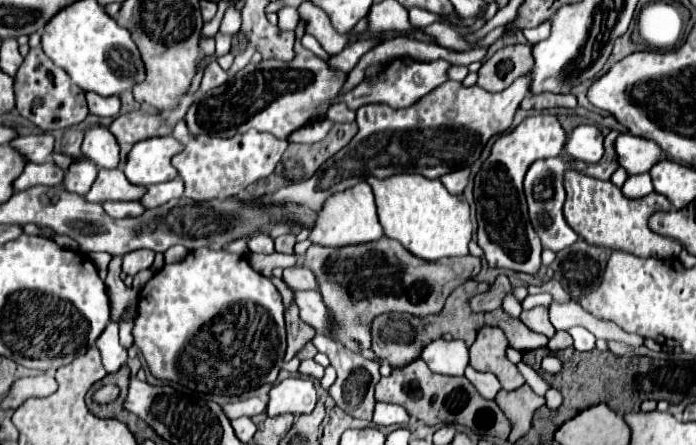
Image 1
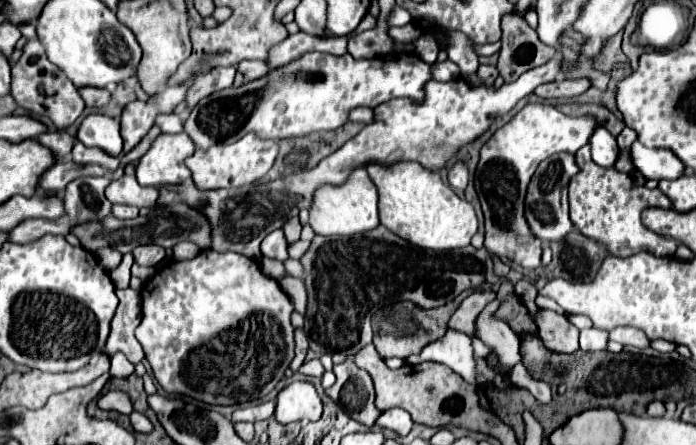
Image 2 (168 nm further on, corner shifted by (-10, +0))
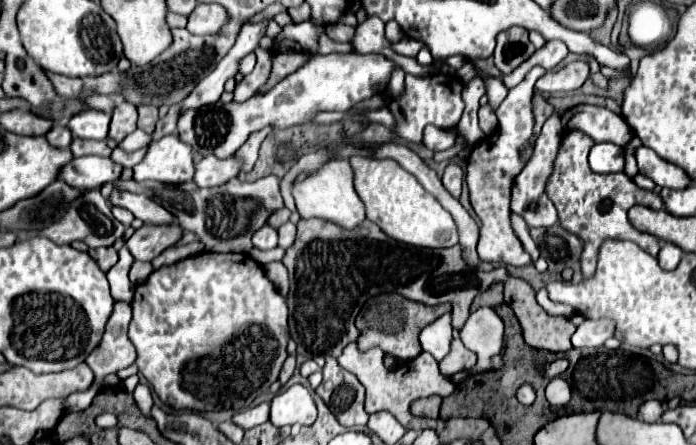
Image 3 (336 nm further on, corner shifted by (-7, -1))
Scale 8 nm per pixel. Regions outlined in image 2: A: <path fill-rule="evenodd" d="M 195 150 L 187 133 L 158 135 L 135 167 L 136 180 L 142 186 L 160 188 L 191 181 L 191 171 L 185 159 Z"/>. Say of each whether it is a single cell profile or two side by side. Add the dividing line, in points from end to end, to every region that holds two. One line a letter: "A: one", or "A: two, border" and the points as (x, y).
A: one

